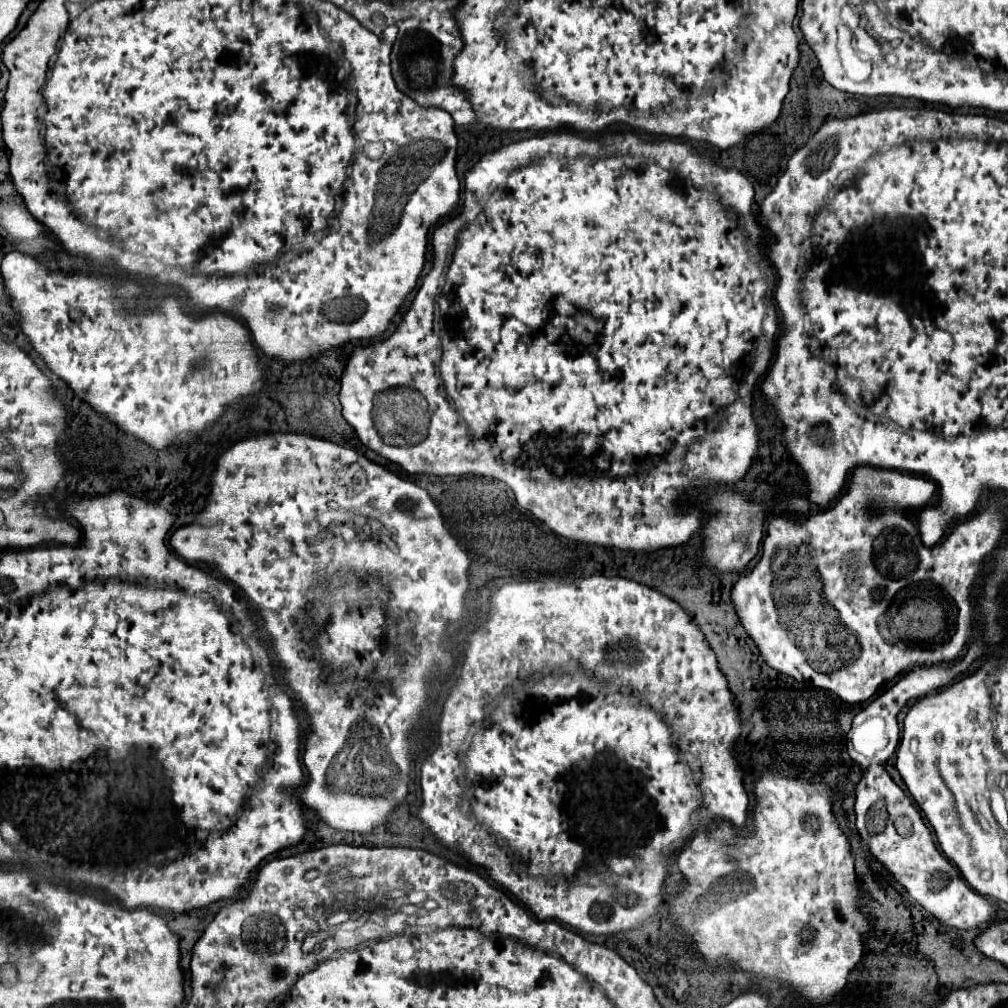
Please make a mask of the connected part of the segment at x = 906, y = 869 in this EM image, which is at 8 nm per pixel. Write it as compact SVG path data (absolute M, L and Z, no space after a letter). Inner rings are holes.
M853 746L849 754L861 766L861 780L855 788L855 824L861 840L867 840L869 852L879 860L889 874L915 898L929 914L933 914L941 926L957 930L975 930L985 926L995 918L995 906L987 902L979 892L975 892L967 882L963 882L959 870L937 850L931 830L925 826L921 812L915 808L913 800L891 780L887 770L877 758L867 758ZM879 800L885 802L887 824L879 832Z

